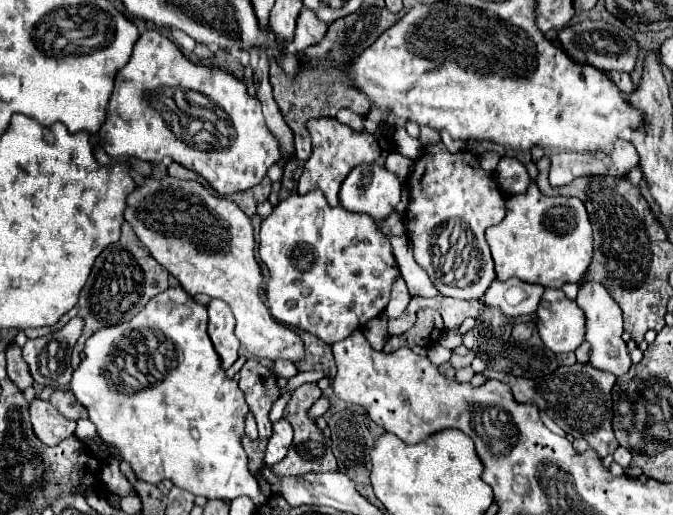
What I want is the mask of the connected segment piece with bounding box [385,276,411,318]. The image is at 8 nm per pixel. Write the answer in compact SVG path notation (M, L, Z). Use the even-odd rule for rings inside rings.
M397 276L395 282L393 282L393 286L391 286L391 300L387 304L385 316L389 316L389 318L391 316L401 316L401 312L409 304L409 300L411 300L411 294L407 292L407 284L405 284L405 280L401 276Z

